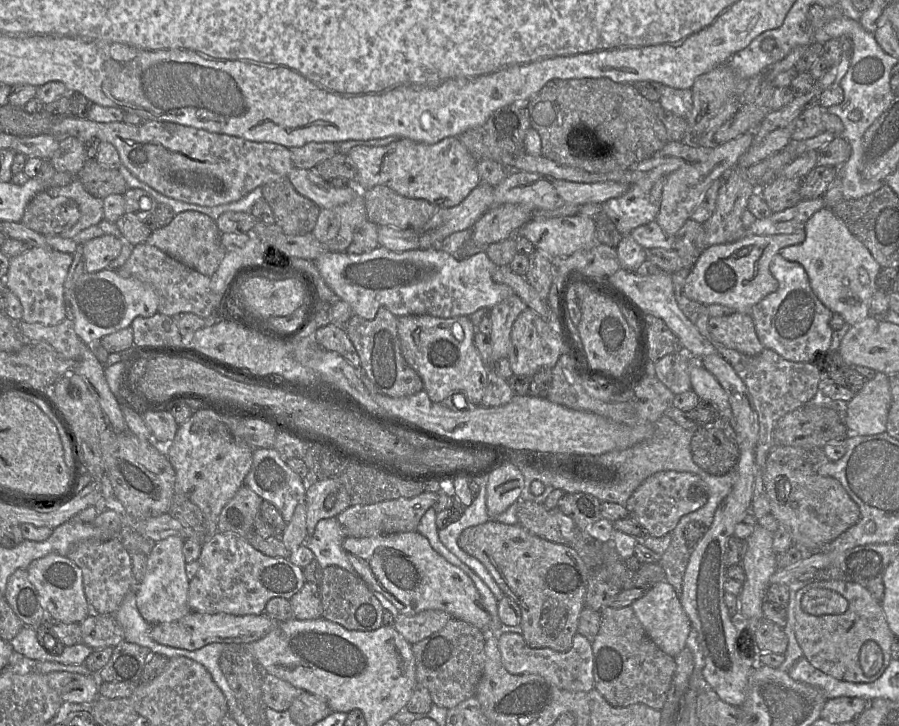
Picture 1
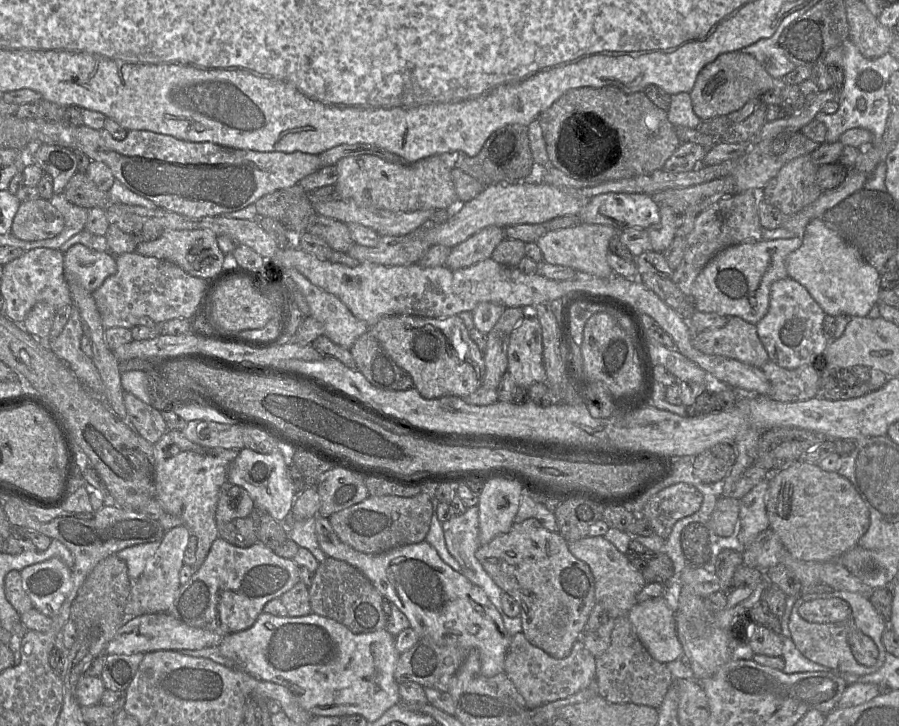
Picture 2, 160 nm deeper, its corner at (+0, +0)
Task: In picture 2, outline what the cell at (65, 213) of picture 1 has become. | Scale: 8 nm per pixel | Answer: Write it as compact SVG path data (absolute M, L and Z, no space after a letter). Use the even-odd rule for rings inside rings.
M39 197L20 203L11 233L23 241L50 239L62 232L64 218L50 200Z

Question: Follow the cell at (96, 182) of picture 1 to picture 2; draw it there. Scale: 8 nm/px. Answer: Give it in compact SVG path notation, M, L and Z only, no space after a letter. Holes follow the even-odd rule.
M76 172L68 181L64 195L71 203L92 209L110 204L108 192L101 191L86 173Z

